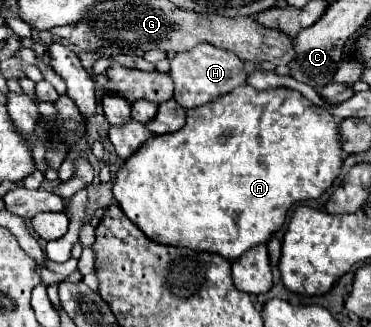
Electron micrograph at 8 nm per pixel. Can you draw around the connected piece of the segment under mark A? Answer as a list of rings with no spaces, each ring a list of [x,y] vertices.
[[[245,84],[245,86],[239,86],[237,90],[221,96],[221,98],[215,98],[213,102],[209,102],[205,106],[197,106],[197,108],[187,110],[187,124],[181,130],[161,134],[161,136],[151,136],[137,152],[133,152],[133,156],[129,156],[125,160],[125,164],[117,172],[117,178],[113,182],[113,196],[117,198],[119,208],[125,212],[125,216],[133,224],[137,224],[139,230],[143,230],[143,234],[149,240],[153,240],[157,244],[165,244],[165,246],[185,246],[185,248],[199,250],[199,252],[221,254],[223,258],[233,262],[243,252],[247,252],[249,248],[253,248],[257,244],[267,242],[273,232],[281,230],[281,226],[287,218],[287,212],[295,202],[319,198],[325,190],[329,190],[329,186],[337,178],[341,164],[343,164],[341,140],[337,138],[337,130],[339,130],[339,122],[325,108],[307,106],[307,100],[299,92],[287,90],[287,88],[273,88],[273,90],[257,92],[249,84]]]

